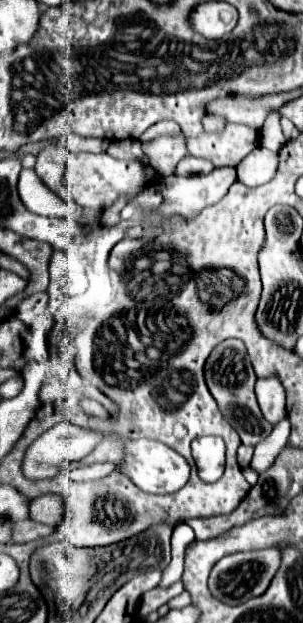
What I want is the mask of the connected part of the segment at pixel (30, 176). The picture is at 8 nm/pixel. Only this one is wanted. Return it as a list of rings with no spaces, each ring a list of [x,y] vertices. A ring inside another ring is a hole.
[[[23,169],[19,175],[19,197],[23,205],[43,217],[65,217],[67,203],[49,191],[33,169]]]

